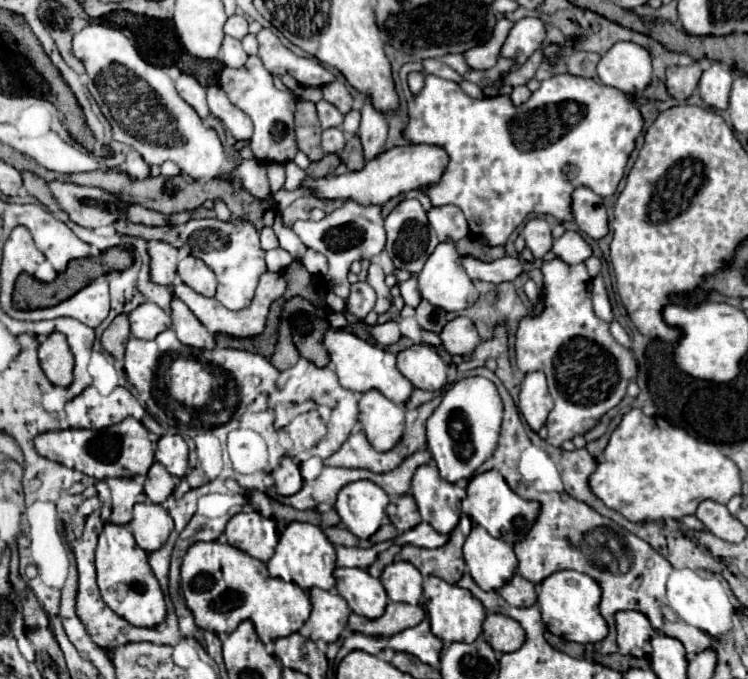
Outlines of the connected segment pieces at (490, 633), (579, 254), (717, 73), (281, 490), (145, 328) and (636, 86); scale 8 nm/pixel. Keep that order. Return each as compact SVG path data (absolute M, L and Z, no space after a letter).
M488 614L484 620L484 638L496 652L506 654L516 652L524 644L524 630L504 614Z
M564 232L558 240L554 240L552 246L554 254L566 260L568 264L580 264L592 256L592 248L586 244L586 240L578 232Z
M714 62L708 70L704 70L698 84L698 94L708 106L714 106L716 110L726 110L730 98L730 84L732 70L724 64Z
M282 458L280 466L272 472L274 488L280 496L292 496L302 488L302 476L298 470L298 464L292 458Z
M144 302L128 314L130 328L136 338L154 340L160 332L170 328L170 316L154 302Z
M616 42L598 62L600 82L624 94L640 94L650 84L650 76L650 54L634 42Z

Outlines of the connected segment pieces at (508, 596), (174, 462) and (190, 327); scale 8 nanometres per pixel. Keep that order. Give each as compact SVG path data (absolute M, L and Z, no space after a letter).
M514 576L508 584L504 584L500 590L502 598L510 604L510 606L534 606L536 604L536 590L534 590L534 584L528 582L526 578L522 576Z
M164 434L156 446L156 460L166 466L172 476L182 478L188 470L188 444L180 434Z
M172 298L172 330L178 340L192 348L214 348L214 336L206 330L206 326L192 314L192 310L178 298Z

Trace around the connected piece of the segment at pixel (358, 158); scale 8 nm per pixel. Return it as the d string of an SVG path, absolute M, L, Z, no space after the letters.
M352 136L346 142L346 148L340 154L342 162L348 166L348 170L362 170L364 168L364 154L362 154L362 144L358 136Z

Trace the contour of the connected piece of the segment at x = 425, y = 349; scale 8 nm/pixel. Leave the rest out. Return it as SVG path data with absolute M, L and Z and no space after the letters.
M414 344L396 356L398 370L420 390L442 390L446 386L446 364L434 346Z

